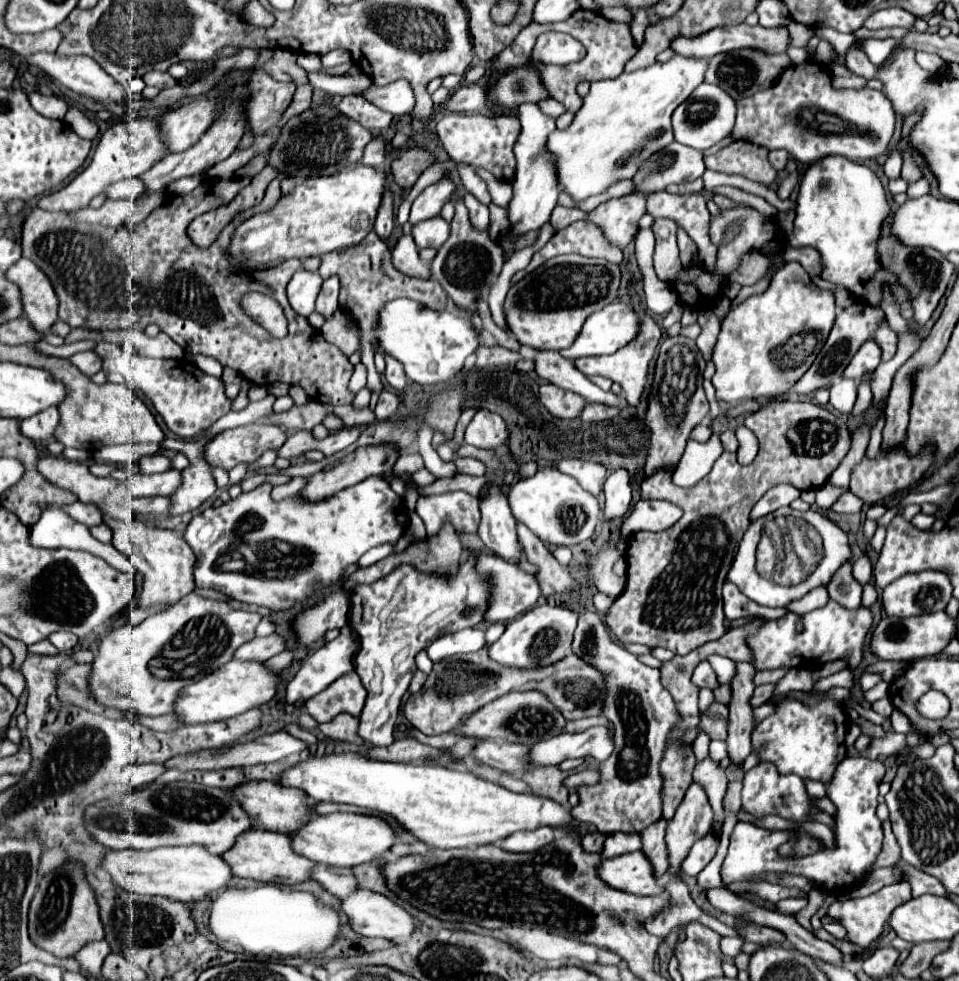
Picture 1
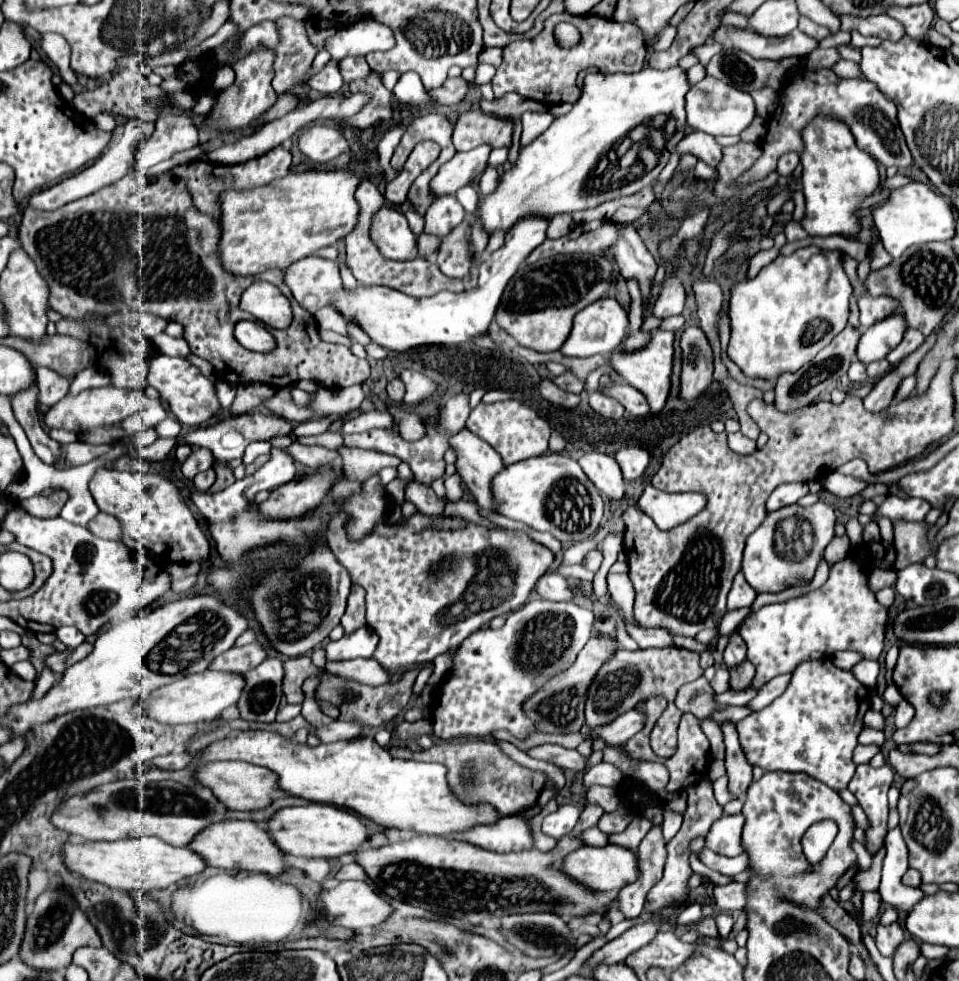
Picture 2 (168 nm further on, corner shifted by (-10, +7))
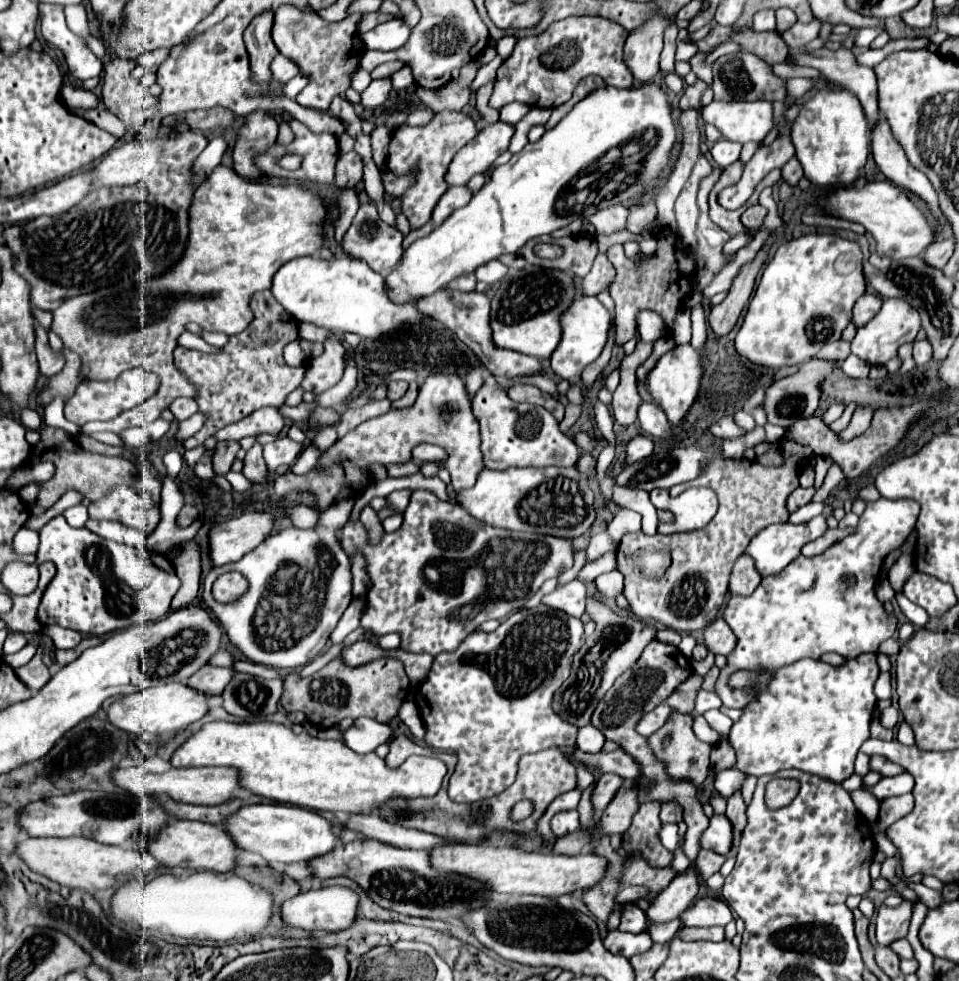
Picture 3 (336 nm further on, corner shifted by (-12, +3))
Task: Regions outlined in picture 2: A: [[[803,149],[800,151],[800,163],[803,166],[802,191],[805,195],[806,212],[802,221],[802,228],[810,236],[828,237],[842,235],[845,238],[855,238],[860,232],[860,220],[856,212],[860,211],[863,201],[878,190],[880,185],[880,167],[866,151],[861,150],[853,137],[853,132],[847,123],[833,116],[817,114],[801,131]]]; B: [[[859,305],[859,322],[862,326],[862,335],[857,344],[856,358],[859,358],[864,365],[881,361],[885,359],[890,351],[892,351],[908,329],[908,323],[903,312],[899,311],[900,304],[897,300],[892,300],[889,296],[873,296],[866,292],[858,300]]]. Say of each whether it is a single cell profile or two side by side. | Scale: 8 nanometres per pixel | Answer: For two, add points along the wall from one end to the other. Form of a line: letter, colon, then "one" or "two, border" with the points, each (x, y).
A: one
B: two, border (898, 311), (890, 312), (863, 329)

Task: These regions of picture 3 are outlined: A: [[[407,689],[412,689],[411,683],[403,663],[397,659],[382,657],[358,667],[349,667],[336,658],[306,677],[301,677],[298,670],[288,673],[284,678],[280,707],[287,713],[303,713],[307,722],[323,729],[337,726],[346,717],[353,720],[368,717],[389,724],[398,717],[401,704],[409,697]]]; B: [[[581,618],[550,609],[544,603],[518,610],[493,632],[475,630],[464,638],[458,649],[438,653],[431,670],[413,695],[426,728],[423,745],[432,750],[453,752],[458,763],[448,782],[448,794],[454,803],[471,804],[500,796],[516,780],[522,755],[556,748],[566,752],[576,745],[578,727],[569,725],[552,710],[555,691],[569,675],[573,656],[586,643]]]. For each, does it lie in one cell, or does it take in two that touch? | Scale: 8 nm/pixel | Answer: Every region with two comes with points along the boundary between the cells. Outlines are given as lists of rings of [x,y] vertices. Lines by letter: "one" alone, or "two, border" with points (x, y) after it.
A: one
B: one

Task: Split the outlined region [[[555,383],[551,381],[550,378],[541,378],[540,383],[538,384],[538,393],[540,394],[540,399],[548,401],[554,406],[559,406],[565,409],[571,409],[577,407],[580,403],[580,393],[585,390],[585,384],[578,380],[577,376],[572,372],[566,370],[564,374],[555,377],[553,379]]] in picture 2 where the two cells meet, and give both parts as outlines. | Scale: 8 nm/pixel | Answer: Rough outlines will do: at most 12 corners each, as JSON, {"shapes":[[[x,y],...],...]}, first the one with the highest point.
{"shapes":[[[568,370],[555,377],[559,389],[580,394],[586,388]],[[550,378],[538,384],[540,399],[565,409],[577,407],[580,394],[562,391]]]}

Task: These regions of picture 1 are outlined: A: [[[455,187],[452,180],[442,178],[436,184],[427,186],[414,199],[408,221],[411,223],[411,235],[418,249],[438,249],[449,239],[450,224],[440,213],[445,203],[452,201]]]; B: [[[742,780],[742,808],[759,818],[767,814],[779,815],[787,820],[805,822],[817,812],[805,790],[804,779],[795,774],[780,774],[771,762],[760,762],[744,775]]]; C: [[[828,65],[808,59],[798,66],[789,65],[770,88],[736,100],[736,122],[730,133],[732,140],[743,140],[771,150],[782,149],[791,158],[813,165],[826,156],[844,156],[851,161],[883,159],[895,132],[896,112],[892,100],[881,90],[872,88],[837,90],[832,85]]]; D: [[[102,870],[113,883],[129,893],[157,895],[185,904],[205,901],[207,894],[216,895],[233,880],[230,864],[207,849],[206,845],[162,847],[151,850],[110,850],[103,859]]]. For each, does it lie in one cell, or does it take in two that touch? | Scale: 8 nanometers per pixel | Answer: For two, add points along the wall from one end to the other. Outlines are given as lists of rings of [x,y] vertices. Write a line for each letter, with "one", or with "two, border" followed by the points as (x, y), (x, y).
A: two, border (439, 215), (424, 219), (411, 226)
B: one
C: one
D: one

